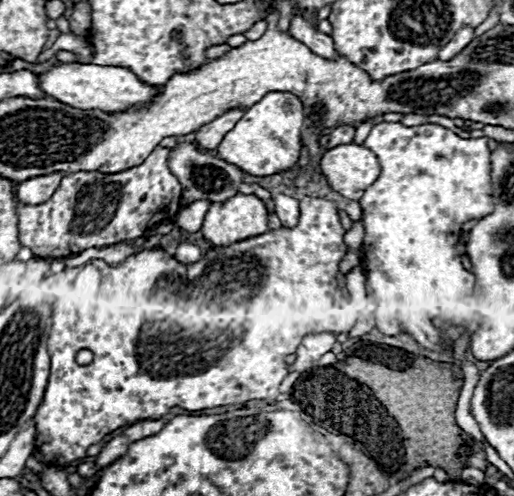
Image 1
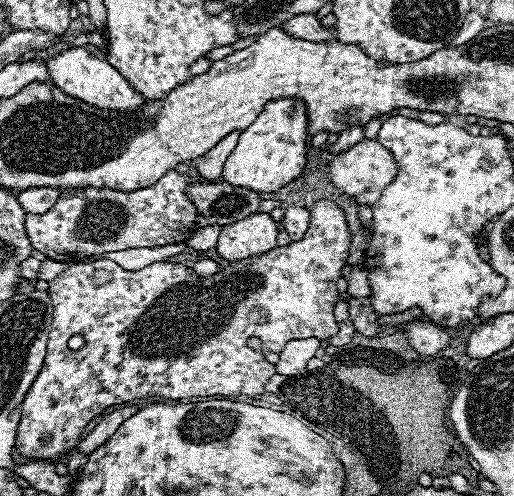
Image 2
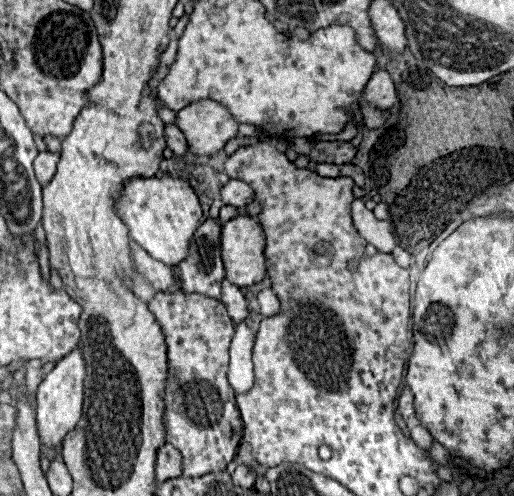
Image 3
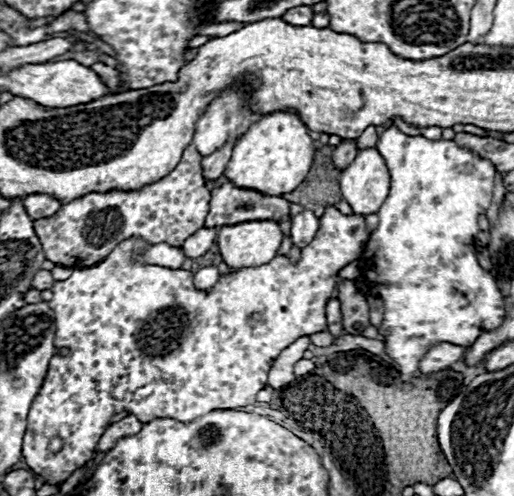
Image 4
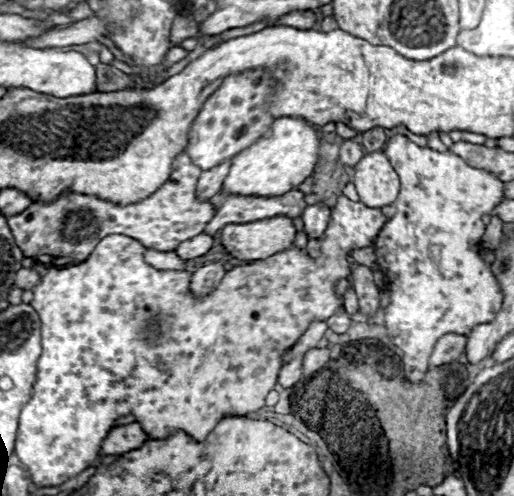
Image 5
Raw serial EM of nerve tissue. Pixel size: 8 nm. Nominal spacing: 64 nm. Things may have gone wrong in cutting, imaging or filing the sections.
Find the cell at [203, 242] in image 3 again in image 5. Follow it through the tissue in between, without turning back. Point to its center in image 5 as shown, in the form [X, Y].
[238, 209]

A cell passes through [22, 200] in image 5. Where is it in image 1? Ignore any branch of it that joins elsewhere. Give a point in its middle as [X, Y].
[37, 190]

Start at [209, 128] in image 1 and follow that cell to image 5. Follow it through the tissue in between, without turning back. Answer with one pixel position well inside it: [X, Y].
[209, 186]

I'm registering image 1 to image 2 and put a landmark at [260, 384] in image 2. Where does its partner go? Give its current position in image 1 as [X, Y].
[273, 389]

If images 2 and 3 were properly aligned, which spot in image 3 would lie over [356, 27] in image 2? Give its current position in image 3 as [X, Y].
[62, 113]

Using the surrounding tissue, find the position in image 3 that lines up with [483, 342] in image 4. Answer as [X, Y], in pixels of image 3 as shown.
[376, 48]

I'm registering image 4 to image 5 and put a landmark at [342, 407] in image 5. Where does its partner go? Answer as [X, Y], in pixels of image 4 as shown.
[336, 411]

